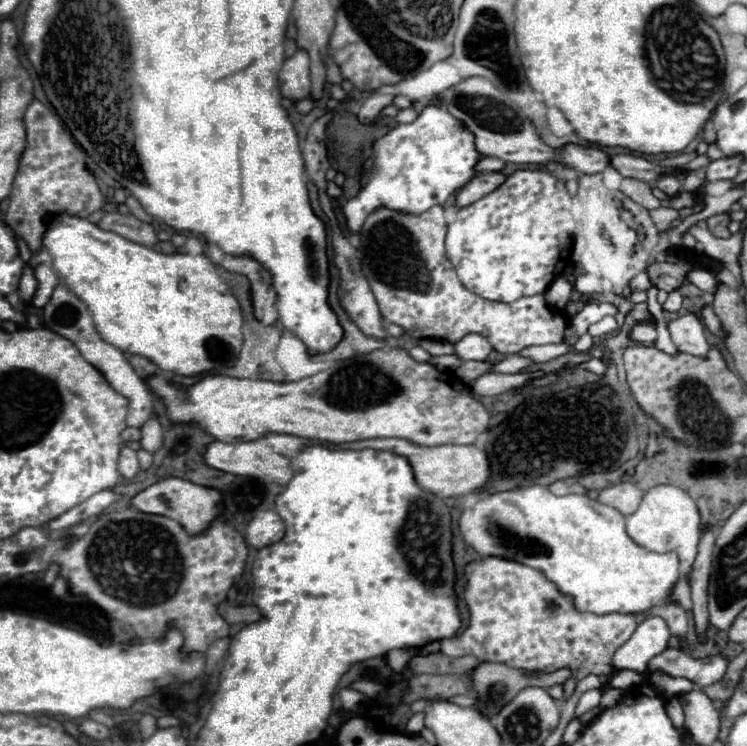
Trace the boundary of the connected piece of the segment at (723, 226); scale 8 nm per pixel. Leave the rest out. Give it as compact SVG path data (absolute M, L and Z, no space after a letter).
M726 213L710 217L706 223L708 223L708 229L710 229L710 233L712 233L712 235L716 235L716 237L728 237L728 235L730 235L730 231L728 231L730 217L728 217Z

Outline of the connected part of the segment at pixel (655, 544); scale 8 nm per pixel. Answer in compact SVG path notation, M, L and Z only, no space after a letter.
M656 485L644 493L640 507L632 515L626 517L626 533L640 547L646 547L656 553L674 551L680 557L680 579L674 585L670 601L678 601L686 611L690 611L692 601L690 601L688 573L692 569L692 563L696 557L696 547L700 541L700 513L698 513L694 499L680 487Z

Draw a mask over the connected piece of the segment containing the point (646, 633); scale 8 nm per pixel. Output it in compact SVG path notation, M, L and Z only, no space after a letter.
M662 617L644 619L634 635L614 653L614 669L630 669L640 675L648 675L648 661L668 647L670 629Z

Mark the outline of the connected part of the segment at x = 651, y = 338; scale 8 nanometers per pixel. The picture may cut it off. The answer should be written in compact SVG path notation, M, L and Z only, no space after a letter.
M636 325L630 333L628 333L630 341L636 343L644 343L644 345L652 345L656 341L656 329L650 325Z

